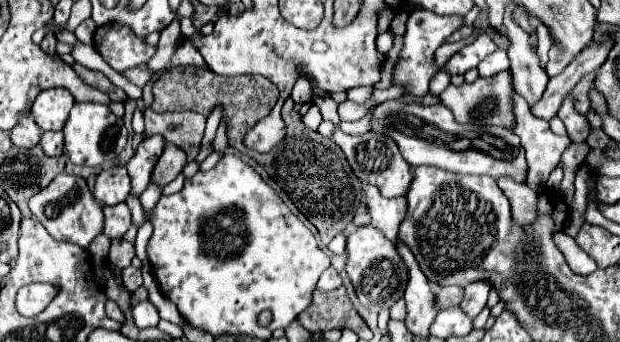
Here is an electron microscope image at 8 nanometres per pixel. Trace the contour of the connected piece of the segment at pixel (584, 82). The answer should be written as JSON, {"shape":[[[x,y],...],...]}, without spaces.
{"shape":[[[589,72],[589,76],[583,76],[579,80],[579,84],[569,92],[571,100],[575,100],[575,110],[579,114],[587,114],[589,112],[589,88],[591,88],[593,80],[595,80],[595,72],[593,74]]]}

